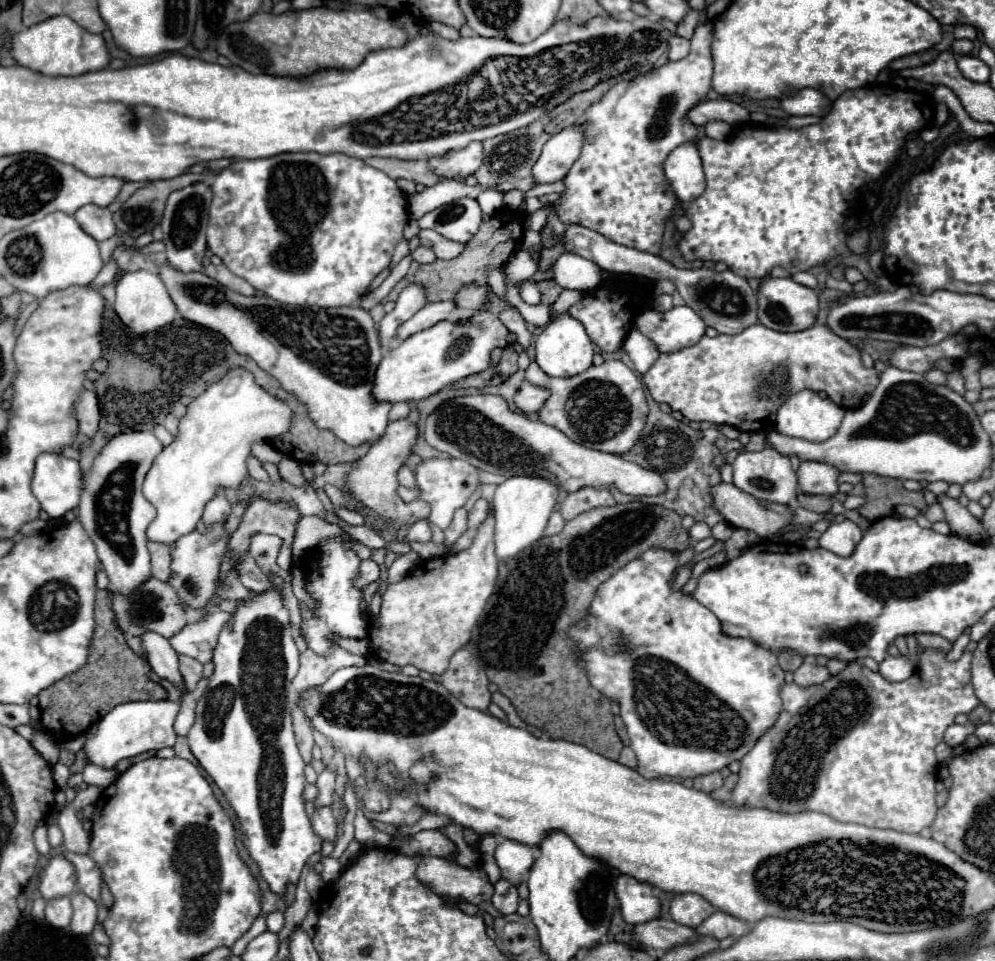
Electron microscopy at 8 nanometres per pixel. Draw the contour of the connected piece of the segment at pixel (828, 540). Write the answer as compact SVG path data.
M844 519L840 523L832 523L820 537L820 547L840 555L840 557L848 557L854 553L854 547L860 543L862 539L862 529L852 523L850 519Z

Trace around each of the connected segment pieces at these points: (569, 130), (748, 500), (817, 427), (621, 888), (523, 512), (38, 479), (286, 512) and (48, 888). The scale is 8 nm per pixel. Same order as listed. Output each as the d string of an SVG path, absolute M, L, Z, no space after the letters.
M572 125L556 133L542 149L540 159L532 167L536 183L554 183L564 179L574 161L578 159L584 143L582 125Z
M720 481L710 491L714 509L724 515L732 527L752 529L762 539L772 539L782 527L792 521L792 509L778 503L758 501L740 491L732 483Z
M798 391L778 409L776 431L788 437L820 443L838 431L842 415L842 407L820 397L816 391Z
M620 875L616 881L616 897L626 923L638 925L660 917L662 903L654 895L650 883L642 883L630 875Z
M516 475L508 477L504 483L496 487L494 493L494 517L496 517L496 555L498 559L506 561L514 555L518 555L522 549L544 537L544 529L548 523L548 517L556 505L560 489L554 481L542 479L542 477L526 477Z
M42 453L36 459L32 493L50 519L60 519L66 511L78 507L82 493L80 473L78 461L58 453Z
M254 499L246 509L240 527L230 537L230 557L244 555L250 545L250 535L254 533L272 533L284 539L280 549L280 569L292 569L292 533L298 511L288 503L270 503L266 499Z
M64 855L50 859L40 879L40 895L44 899L64 897L64 895L70 895L74 887L76 887L74 865Z

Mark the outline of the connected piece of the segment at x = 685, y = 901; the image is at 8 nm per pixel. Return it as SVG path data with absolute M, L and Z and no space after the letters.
M694 893L674 895L674 899L670 901L670 917L676 923L682 923L686 927L700 925L714 911L716 909L706 899L702 899L700 895L694 895Z

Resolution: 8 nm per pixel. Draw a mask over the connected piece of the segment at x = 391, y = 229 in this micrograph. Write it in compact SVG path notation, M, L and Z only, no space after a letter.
M282 153L268 159L240 159L234 161L230 167L222 169L212 183L212 203L210 203L210 223L206 229L206 245L208 249L222 259L222 263L238 277L246 279L256 291L268 295L274 301L286 303L286 305L300 305L300 307L342 307L356 303L370 287L372 279L392 263L392 253L396 243L404 237L404 227L408 223L408 211L406 211L406 197L398 189L396 181L390 179L386 173L366 165L362 159L344 155L344 153Z

